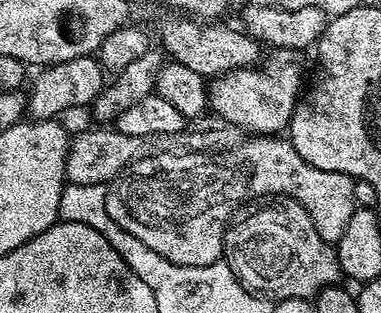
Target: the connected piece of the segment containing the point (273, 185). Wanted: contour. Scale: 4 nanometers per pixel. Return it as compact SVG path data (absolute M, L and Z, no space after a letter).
M253 134L242 139L234 148L224 150L156 152L127 165L114 180L110 180L105 190L105 201L108 216L119 222L119 226L123 226L127 234L135 234L135 238L139 238L143 246L151 246L155 254L167 258L173 264L211 266L218 263L224 250L225 228L233 213L250 200L265 196L289 196L299 202L311 216L320 237L332 245L343 238L343 230L347 230L347 222L351 222L355 207L353 177L331 170L319 170L316 166L311 166L311 162L303 162L295 146L291 146L291 142L280 135Z

